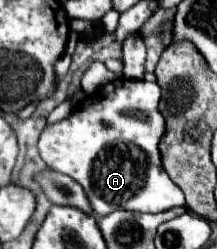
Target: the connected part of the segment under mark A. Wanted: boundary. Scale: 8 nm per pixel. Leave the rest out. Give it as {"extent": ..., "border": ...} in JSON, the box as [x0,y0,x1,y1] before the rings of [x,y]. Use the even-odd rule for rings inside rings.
{"extent":[38,79,184,217],"border":[[[116,79],[110,81],[102,87],[98,87],[92,95],[86,95],[72,113],[52,125],[46,125],[46,129],[40,135],[38,149],[40,157],[44,163],[58,173],[70,175],[76,183],[82,185],[86,191],[86,197],[90,199],[92,213],[98,217],[104,217],[116,209],[126,209],[126,211],[140,211],[140,213],[160,213],[176,205],[184,205],[184,195],[182,189],[178,189],[172,179],[166,175],[158,151],[158,143],[164,135],[164,117],[158,109],[160,101],[160,87],[156,83],[148,81],[132,81],[132,79]],[[128,109],[138,109],[148,115],[146,121],[132,119],[122,115]]]}

